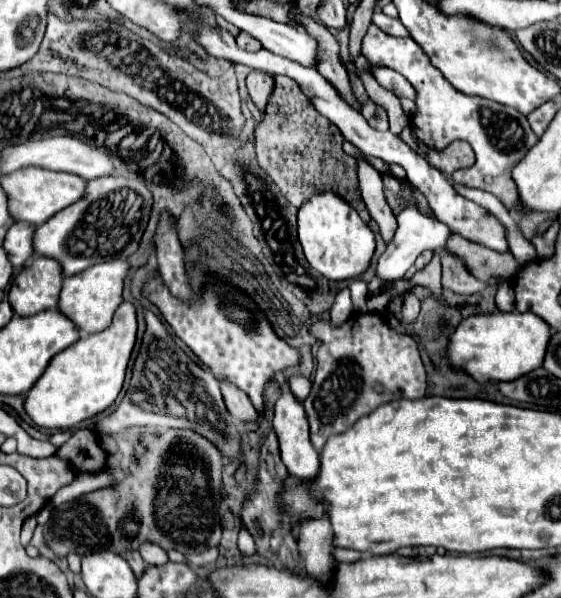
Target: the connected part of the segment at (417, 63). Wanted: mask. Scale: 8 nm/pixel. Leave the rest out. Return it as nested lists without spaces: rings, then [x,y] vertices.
[[[370,25],[368,33],[362,39],[362,55],[372,67],[390,67],[414,85],[414,89],[418,91],[418,111],[412,117],[412,129],[424,145],[432,149],[444,149],[454,139],[464,139],[472,145],[476,153],[476,163],[472,167],[454,171],[452,179],[456,183],[494,193],[502,201],[502,205],[516,217],[522,217],[526,213],[522,199],[518,197],[518,187],[512,179],[512,169],[520,159],[524,159],[530,147],[538,143],[538,137],[534,135],[522,113],[496,101],[470,97],[456,91],[444,79],[440,69],[430,63],[424,49],[412,37],[392,37],[376,29],[376,25]]]

